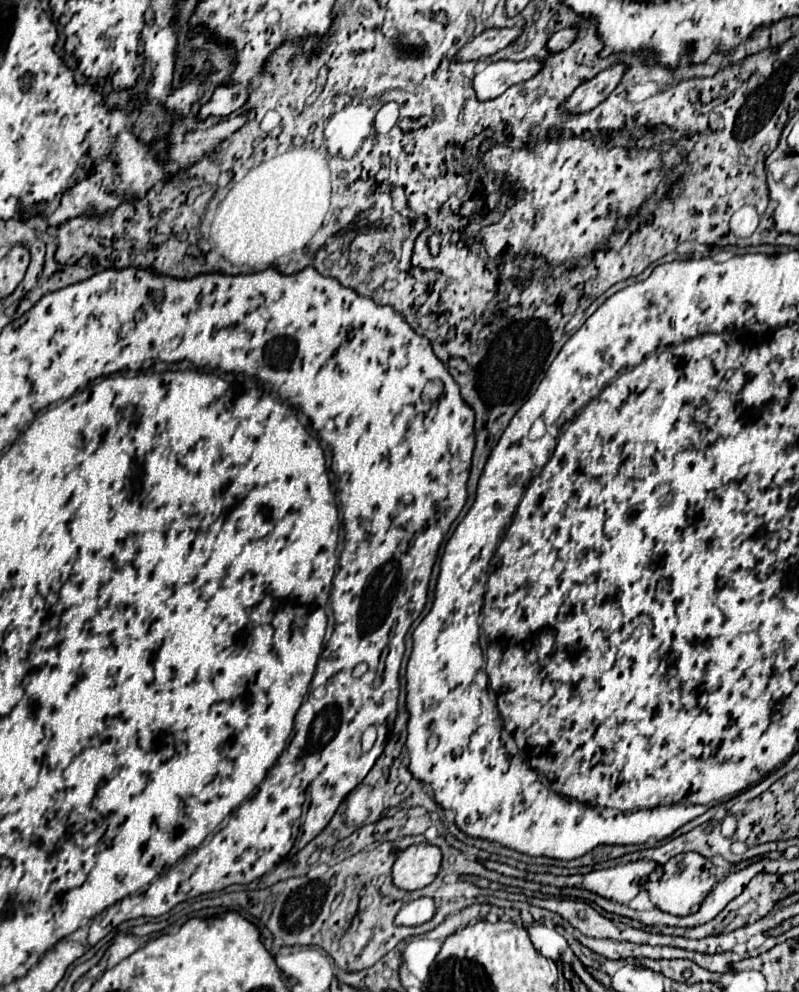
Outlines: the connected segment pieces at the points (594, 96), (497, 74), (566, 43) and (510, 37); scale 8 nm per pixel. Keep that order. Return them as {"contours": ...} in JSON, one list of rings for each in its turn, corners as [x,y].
{"contours":[[[[617,62],[613,66],[609,66],[607,70],[599,72],[595,78],[583,82],[563,104],[565,110],[579,114],[579,112],[589,112],[591,108],[595,108],[599,102],[603,102],[613,90],[615,86],[621,82],[623,74],[625,74],[627,66]]],[[[499,60],[493,64],[487,64],[473,80],[473,88],[477,92],[479,100],[491,100],[497,98],[507,90],[507,86],[525,82],[537,72],[541,72],[543,62],[541,60],[523,60],[523,62],[509,62]]],[[[569,26],[569,28],[563,28],[559,32],[555,32],[551,38],[549,38],[549,50],[551,52],[561,52],[565,48],[569,48],[573,44],[573,40],[577,38],[577,32],[579,28],[577,26]]],[[[513,26],[513,28],[495,28],[495,30],[485,30],[483,34],[475,36],[467,46],[463,46],[457,54],[457,60],[479,60],[479,58],[489,58],[495,52],[503,50],[505,46],[513,44],[521,34],[523,26]]]]}

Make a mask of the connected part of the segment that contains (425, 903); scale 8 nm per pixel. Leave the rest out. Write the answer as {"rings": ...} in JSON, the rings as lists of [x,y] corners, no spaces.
{"rings":[[[419,898],[419,900],[405,904],[399,910],[395,924],[397,926],[419,926],[419,924],[431,920],[433,912],[435,912],[435,902],[431,898]]]}

